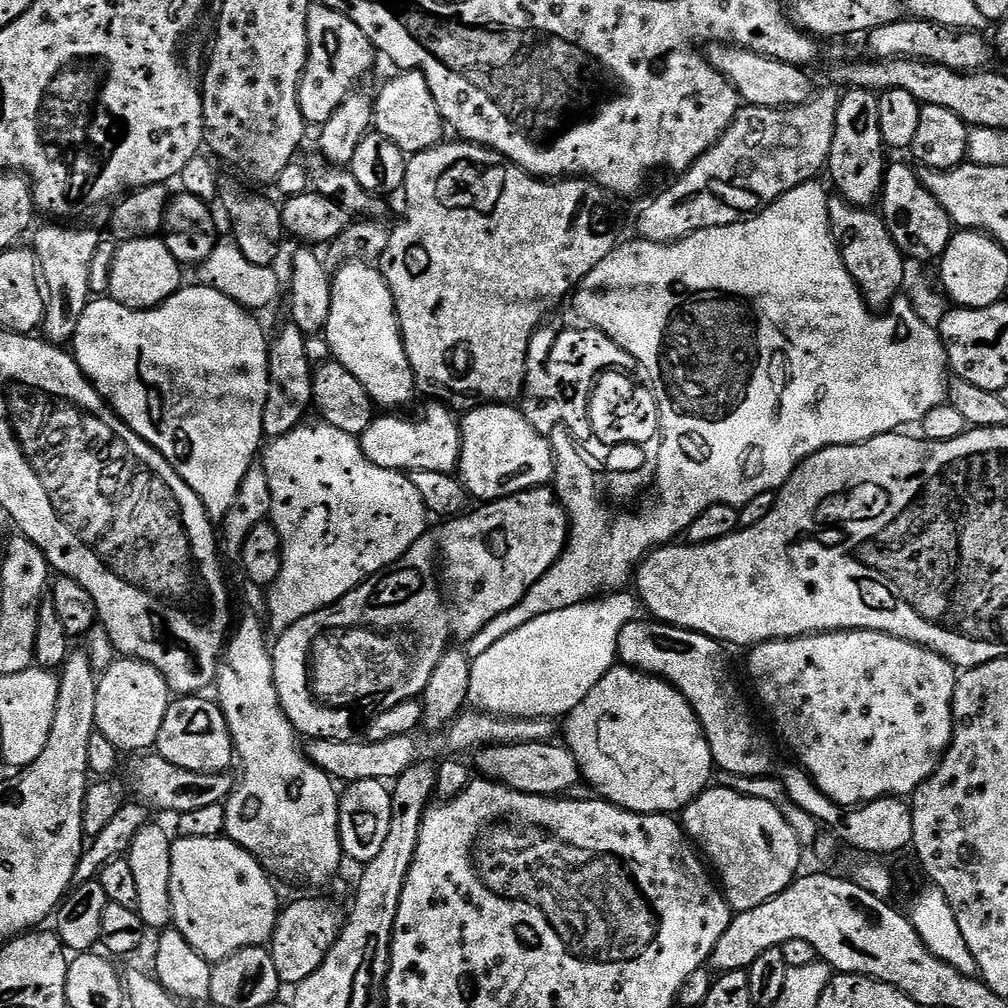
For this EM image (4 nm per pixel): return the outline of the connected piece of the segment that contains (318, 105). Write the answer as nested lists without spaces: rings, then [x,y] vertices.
[[[319,2],[309,7],[308,61],[300,80],[300,109],[309,125],[325,124],[345,98],[357,91],[356,83],[372,68],[372,56],[370,38],[346,14],[338,14],[338,10],[330,10]]]

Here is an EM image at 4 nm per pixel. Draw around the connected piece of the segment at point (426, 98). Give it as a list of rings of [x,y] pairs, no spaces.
[[[404,70],[393,80],[388,80],[377,91],[372,105],[375,131],[382,133],[390,142],[394,142],[405,154],[421,152],[433,148],[445,139],[446,125],[438,110],[438,102],[434,102],[434,94],[430,94],[430,86],[419,70]]]

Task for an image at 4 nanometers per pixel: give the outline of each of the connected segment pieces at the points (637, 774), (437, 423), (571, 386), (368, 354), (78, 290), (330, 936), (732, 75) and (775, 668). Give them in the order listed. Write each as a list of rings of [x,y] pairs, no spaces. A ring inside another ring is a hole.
[[[627,666],[611,668],[602,682],[586,694],[583,702],[574,706],[563,724],[563,743],[574,754],[586,784],[588,780],[597,797],[607,800],[609,804],[617,804],[627,812],[679,813],[709,787],[713,779],[712,751],[696,711],[673,684],[667,684],[659,676],[650,676]]]
[[[429,403],[424,420],[411,420],[408,414],[380,414],[358,438],[362,452],[374,466],[411,474],[414,472],[455,473],[460,467],[460,421],[453,409],[439,403]]]
[[[580,326],[578,330],[562,333],[553,342],[548,358],[542,364],[542,336],[543,333],[537,330],[531,338],[525,393],[529,398],[558,402],[561,406],[562,424],[569,435],[577,443],[590,442],[594,438],[594,432],[589,405],[598,378],[607,371],[632,372],[638,366],[636,359],[628,351],[622,350],[605,332],[591,326]]]
[[[362,260],[344,262],[335,269],[332,276],[332,297],[330,298],[330,318],[326,322],[322,336],[328,339],[328,348],[332,351],[331,359],[346,366],[372,399],[373,405],[380,410],[404,410],[415,396],[418,396],[416,379],[406,354],[404,336],[400,332],[400,320],[396,316],[396,303],[390,294],[390,286],[380,273],[379,267]]]
[[[48,222],[35,229],[36,237],[30,247],[40,265],[43,287],[46,289],[44,306],[43,339],[61,346],[67,345],[78,330],[78,318],[86,310],[93,295],[90,290],[90,262],[98,254],[102,236],[92,228],[71,228],[68,222]]]
[[[308,896],[305,900],[294,901],[293,904],[285,903],[280,909],[280,917],[270,941],[270,951],[281,985],[295,986],[310,978],[310,974],[314,974],[314,970],[322,966],[326,954],[330,954],[345,923],[345,913],[342,908],[340,912],[339,906],[332,900]]]
[[[713,44],[706,52],[709,62],[740,94],[745,105],[753,108],[793,108],[804,104],[813,95],[812,80],[803,67],[778,62],[757,52],[747,52],[731,44]]]
[[[861,628],[842,632],[817,632],[815,636],[799,636],[793,640],[767,640],[764,644],[755,645],[749,652],[752,652],[748,656],[748,672],[752,675],[752,684],[756,687],[761,702],[768,707],[777,730],[784,735],[785,742],[800,759],[797,760],[799,767],[808,773],[809,778],[818,786],[818,790],[822,790],[826,798],[839,804],[841,809],[852,810],[883,796],[911,797],[912,793],[917,792],[936,773],[938,766],[943,762],[954,731],[952,703],[958,679],[956,665],[945,656],[940,656],[921,644],[911,644],[909,640],[885,632],[871,632]]]

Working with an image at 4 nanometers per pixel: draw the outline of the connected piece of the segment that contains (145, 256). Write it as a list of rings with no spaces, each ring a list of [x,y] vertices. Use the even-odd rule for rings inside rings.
[[[163,239],[125,240],[117,247],[114,266],[110,270],[107,295],[127,308],[159,308],[182,287],[182,265],[166,247]]]

